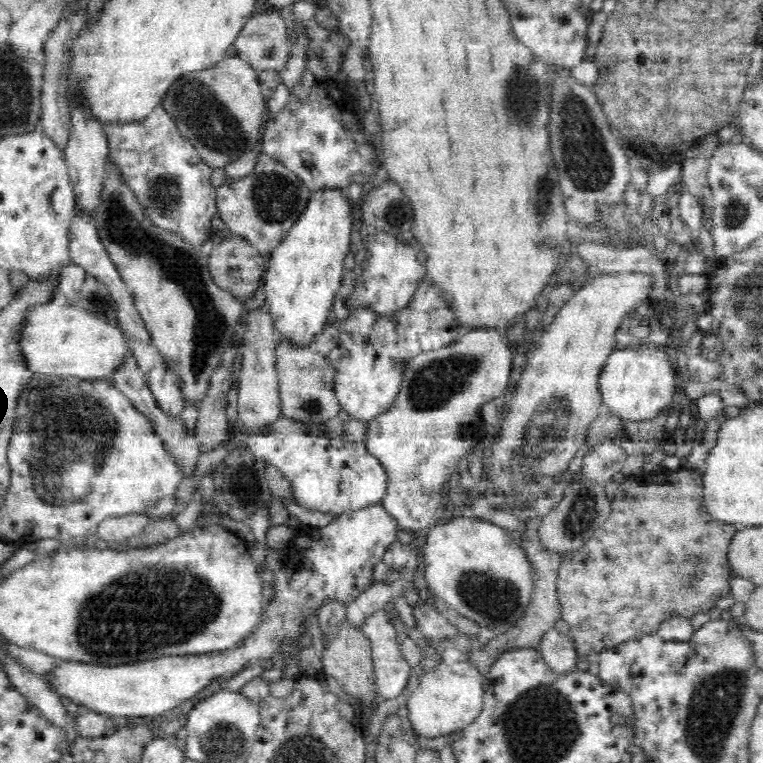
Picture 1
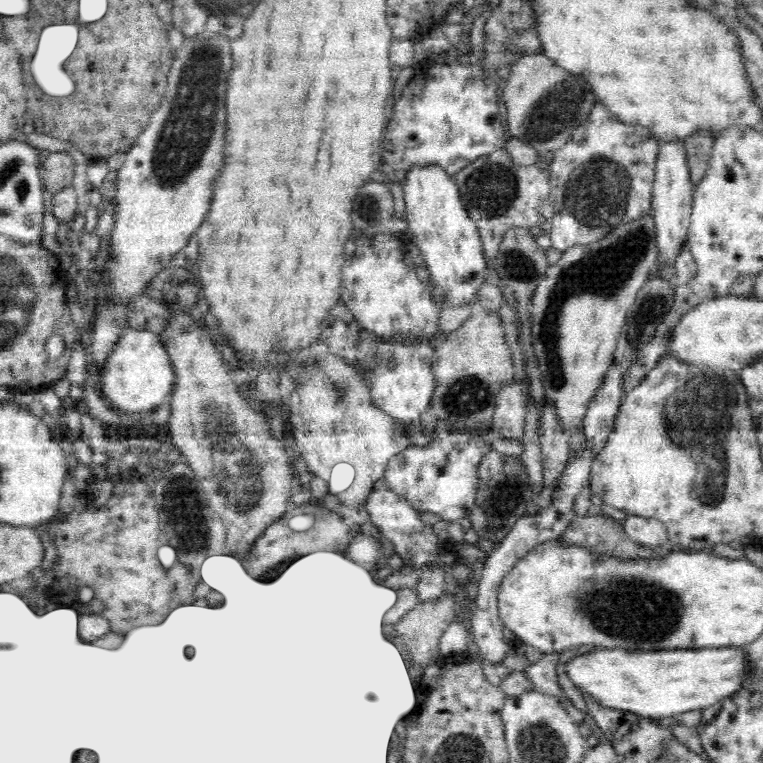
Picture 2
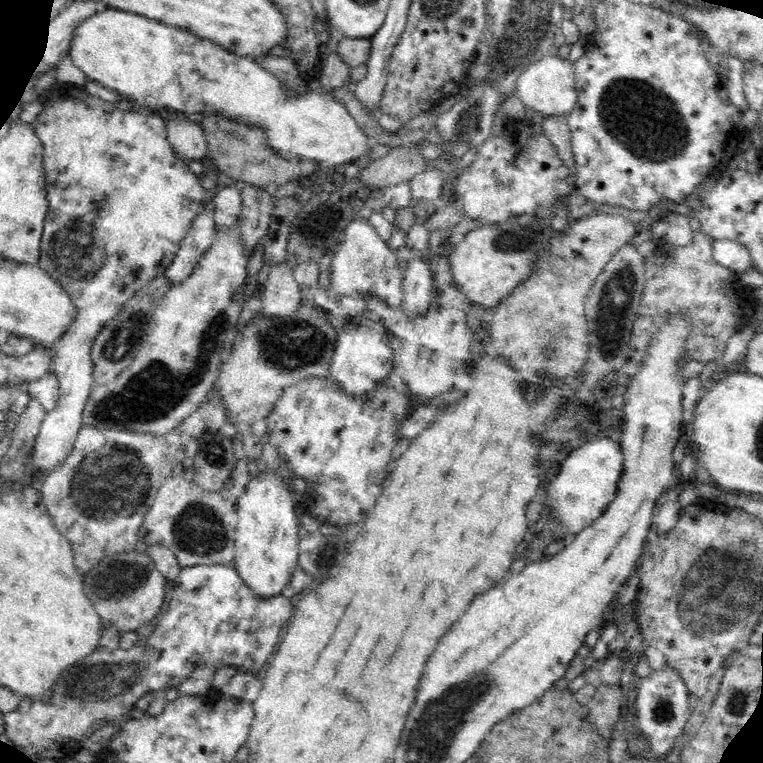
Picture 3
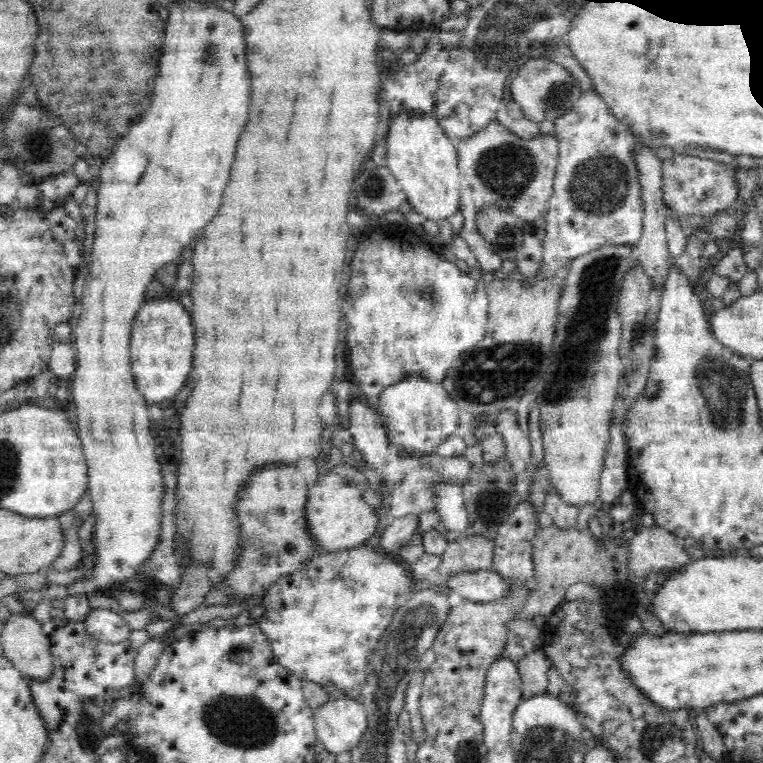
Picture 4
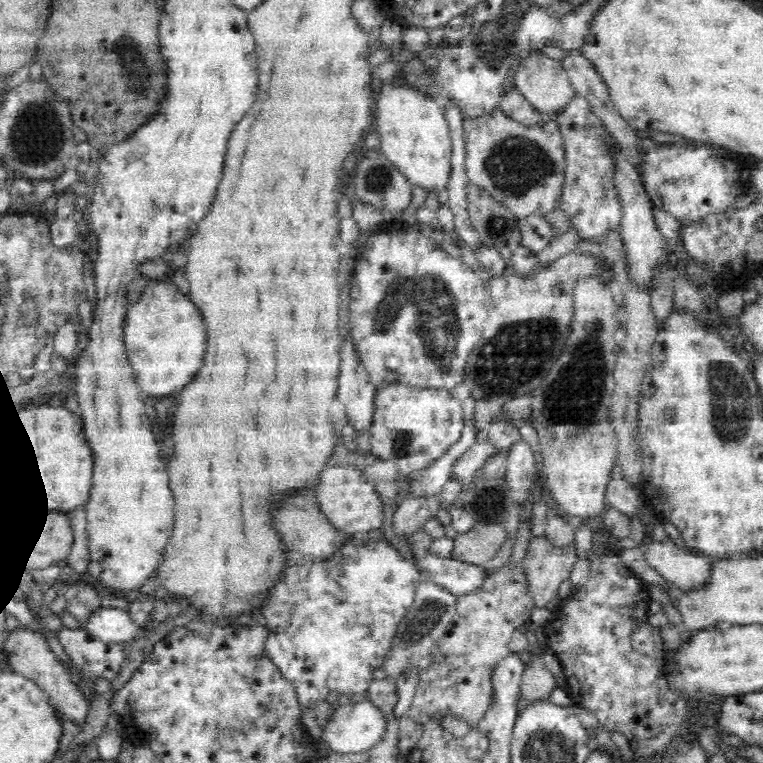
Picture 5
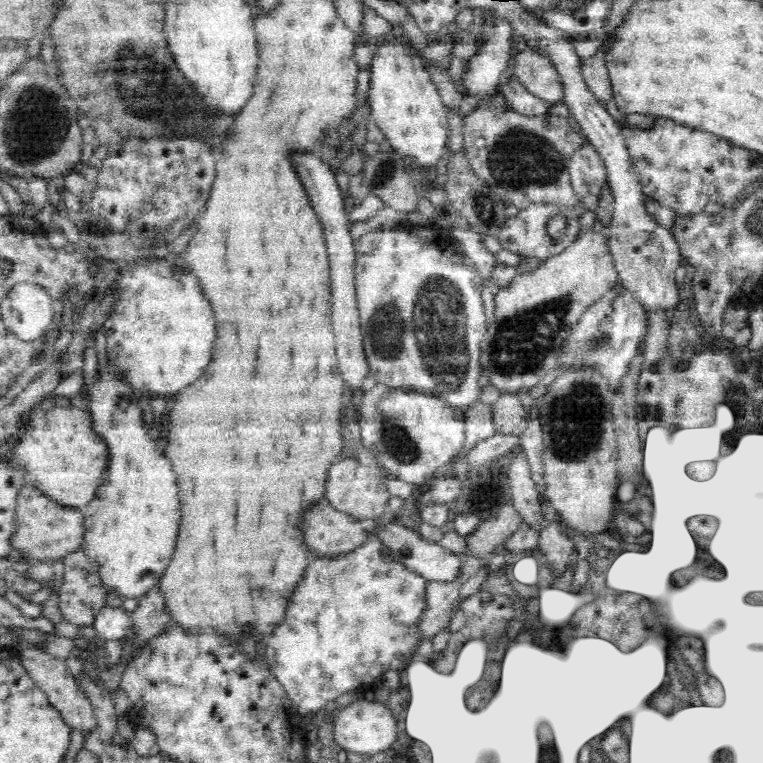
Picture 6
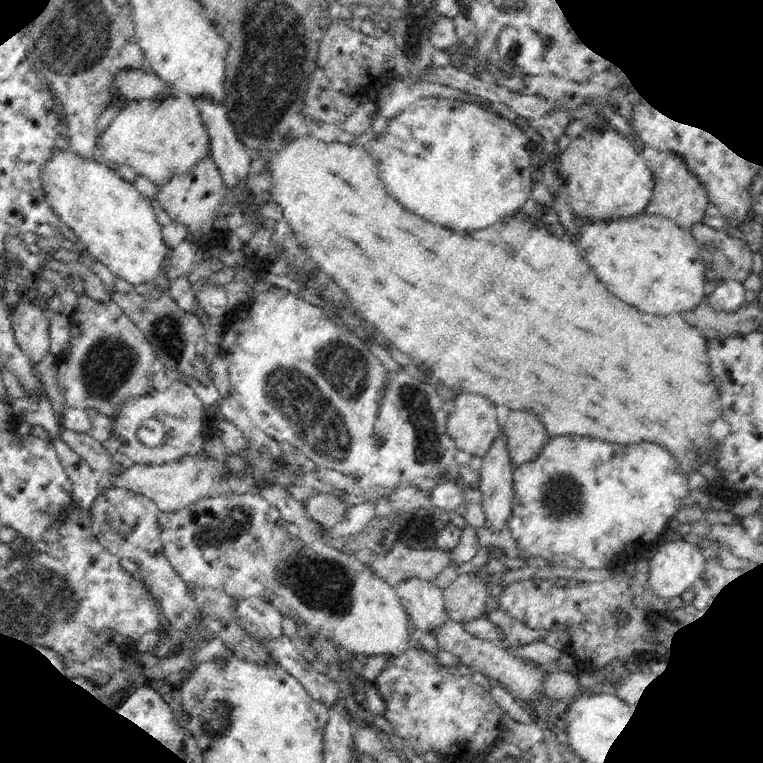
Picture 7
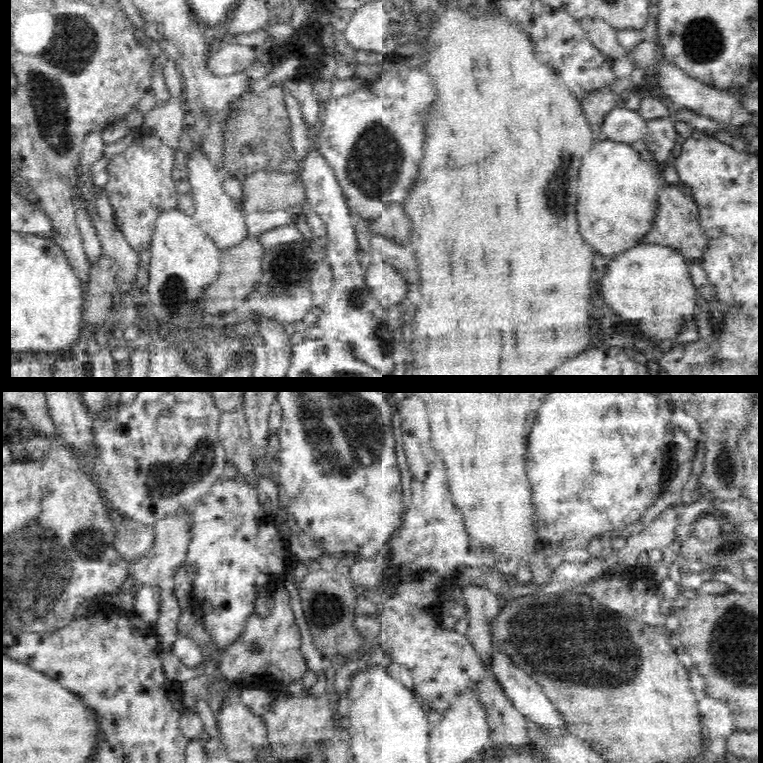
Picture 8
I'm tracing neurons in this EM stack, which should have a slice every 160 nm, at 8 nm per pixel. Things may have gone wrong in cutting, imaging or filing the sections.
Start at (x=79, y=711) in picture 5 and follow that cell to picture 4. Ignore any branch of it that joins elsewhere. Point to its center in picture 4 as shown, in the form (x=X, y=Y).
(x=25, y=644)

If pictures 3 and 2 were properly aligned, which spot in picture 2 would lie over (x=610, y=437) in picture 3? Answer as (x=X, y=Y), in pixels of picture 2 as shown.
(x=148, y=412)

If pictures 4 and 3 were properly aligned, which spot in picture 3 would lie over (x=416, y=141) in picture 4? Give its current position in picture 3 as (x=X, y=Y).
(x=263, y=594)

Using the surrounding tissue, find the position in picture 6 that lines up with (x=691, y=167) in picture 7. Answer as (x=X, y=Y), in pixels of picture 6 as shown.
(x=29, y=517)

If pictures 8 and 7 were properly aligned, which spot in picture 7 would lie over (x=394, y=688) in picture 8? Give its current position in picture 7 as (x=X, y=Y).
(x=136, y=213)

